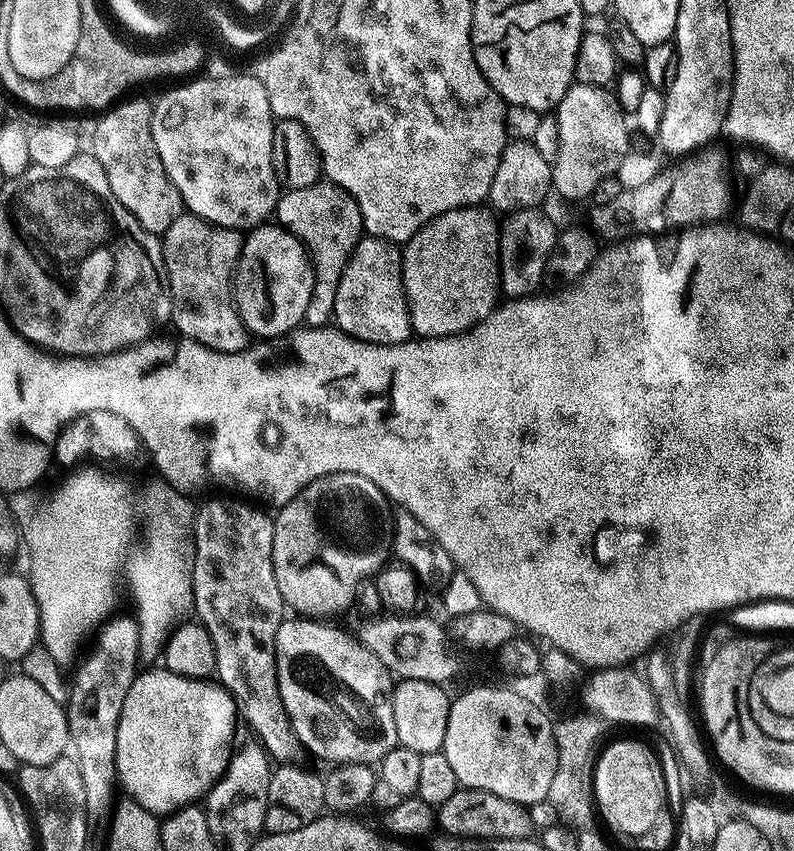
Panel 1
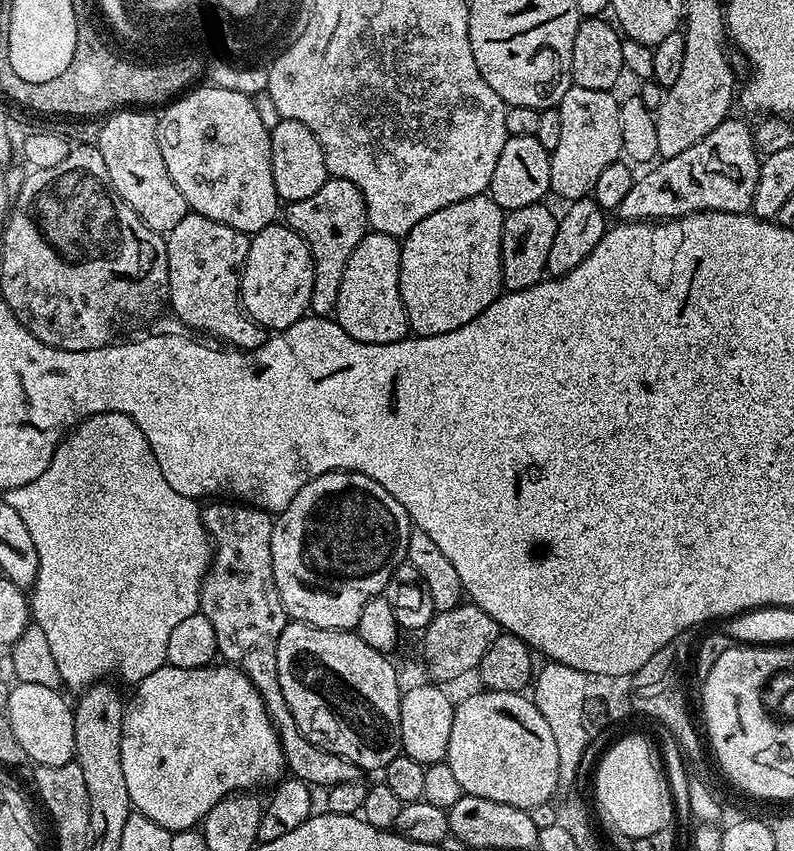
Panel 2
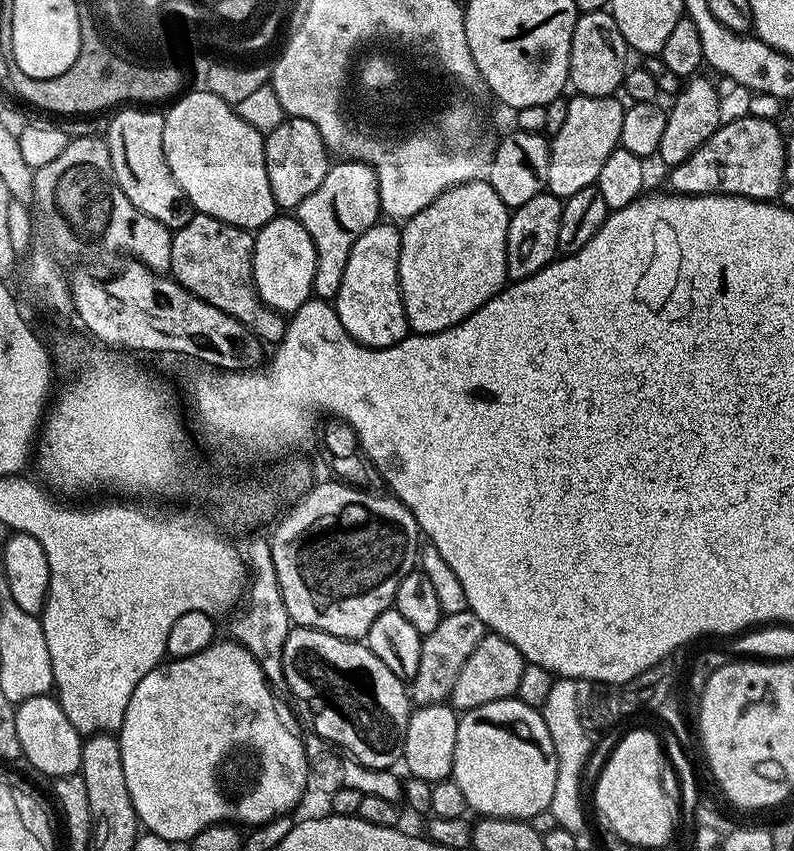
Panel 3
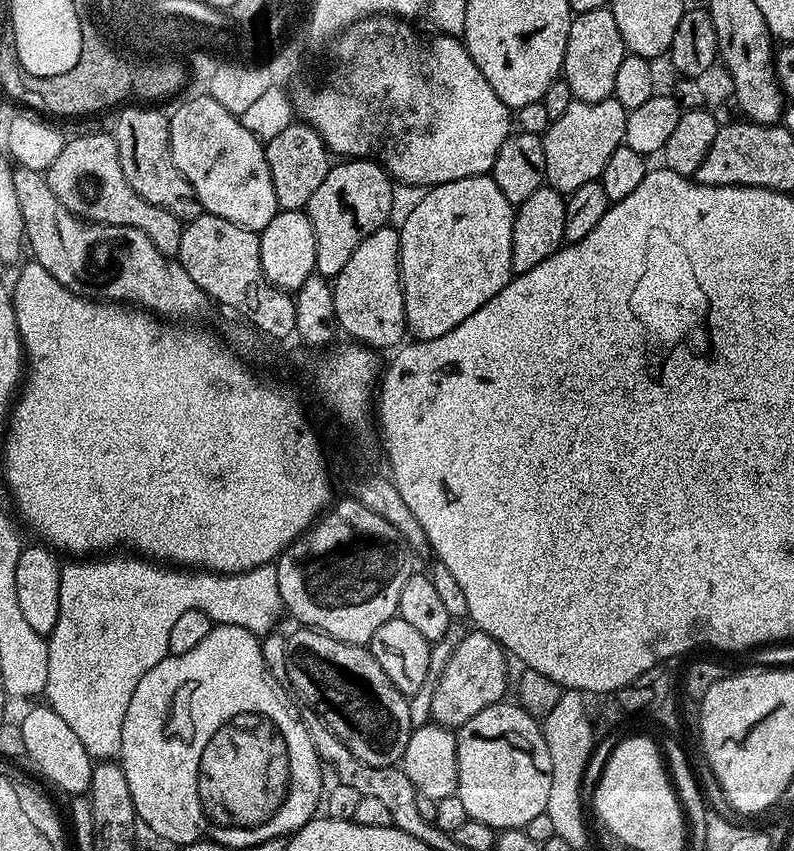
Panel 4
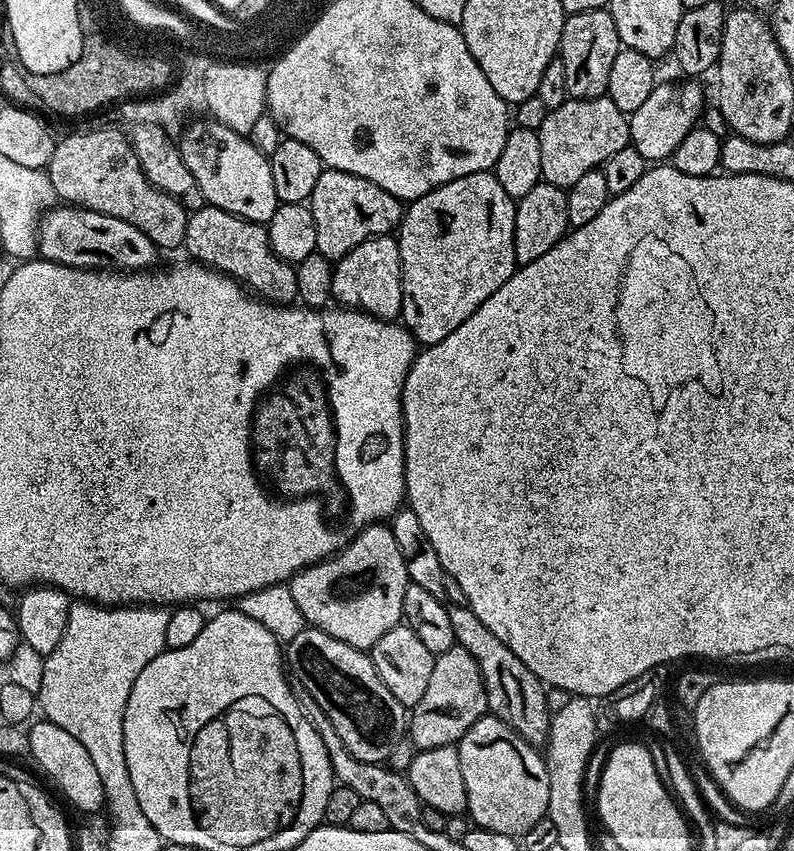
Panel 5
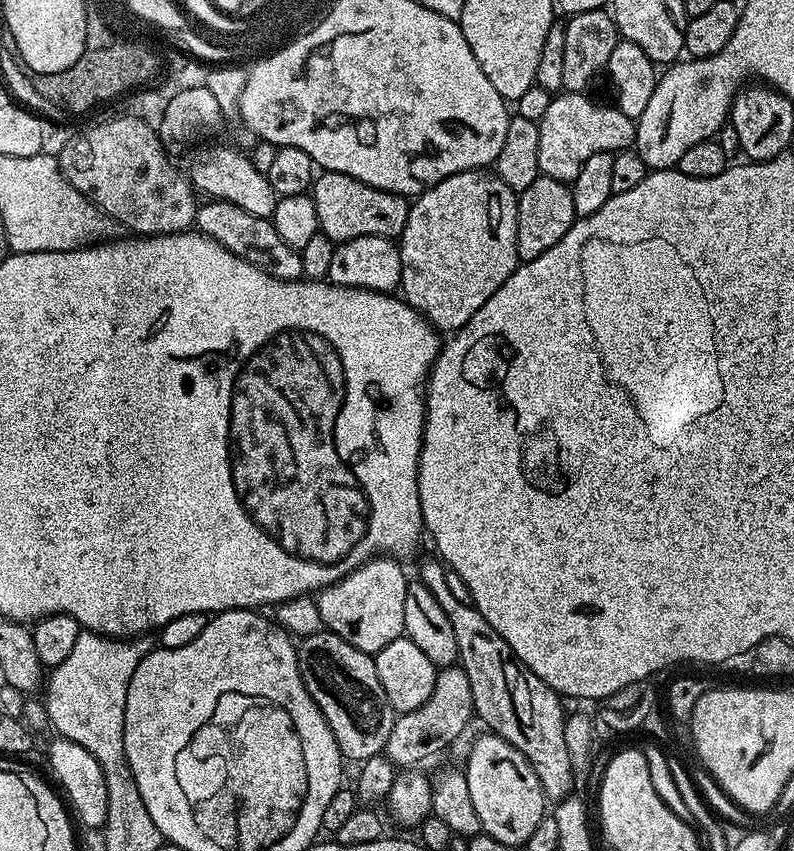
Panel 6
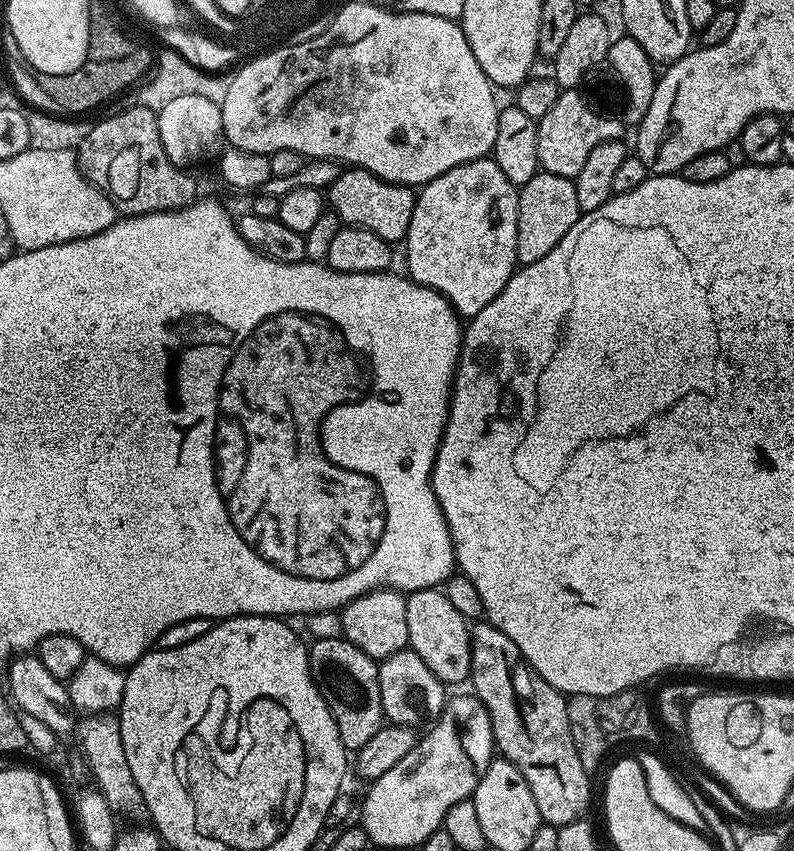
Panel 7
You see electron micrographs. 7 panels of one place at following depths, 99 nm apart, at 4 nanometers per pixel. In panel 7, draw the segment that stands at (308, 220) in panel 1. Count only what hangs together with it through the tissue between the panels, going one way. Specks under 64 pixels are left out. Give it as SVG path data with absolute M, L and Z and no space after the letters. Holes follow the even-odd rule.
M348 166L343 171L344 173L326 188L327 203L340 219L341 225L365 228L389 242L403 241L410 230L410 217L414 215L416 192L407 184L391 184L364 168Z

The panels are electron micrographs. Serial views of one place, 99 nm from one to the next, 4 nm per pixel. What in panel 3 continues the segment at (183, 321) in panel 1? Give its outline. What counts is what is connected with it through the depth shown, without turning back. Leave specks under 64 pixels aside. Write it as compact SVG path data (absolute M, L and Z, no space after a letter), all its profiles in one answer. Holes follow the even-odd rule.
M194 214L186 226L175 229L170 246L170 275L190 294L218 306L222 314L238 318L265 346L282 342L286 334L287 319L260 301L252 281L252 255L254 236L249 229L230 226L218 218Z

